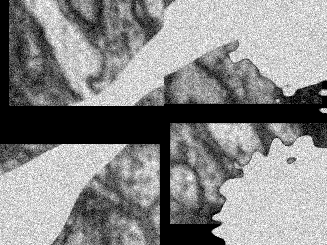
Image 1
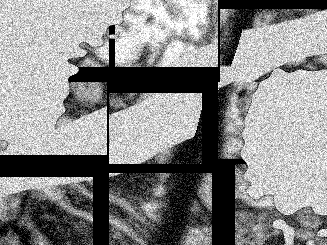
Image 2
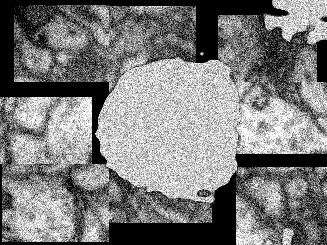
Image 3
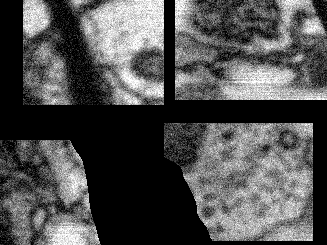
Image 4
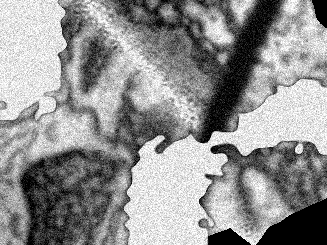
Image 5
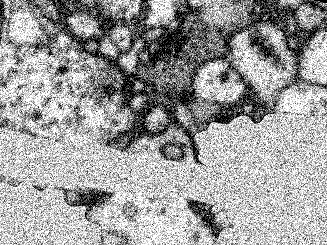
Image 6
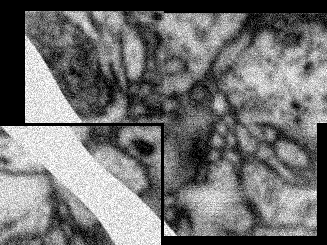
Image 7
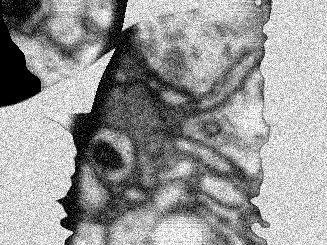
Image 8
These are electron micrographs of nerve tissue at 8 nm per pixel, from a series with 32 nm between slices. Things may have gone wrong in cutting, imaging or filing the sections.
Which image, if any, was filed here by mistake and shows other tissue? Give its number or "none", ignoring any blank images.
1

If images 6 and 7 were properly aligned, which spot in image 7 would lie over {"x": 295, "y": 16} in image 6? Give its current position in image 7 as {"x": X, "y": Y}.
{"x": 67, "y": 243}

